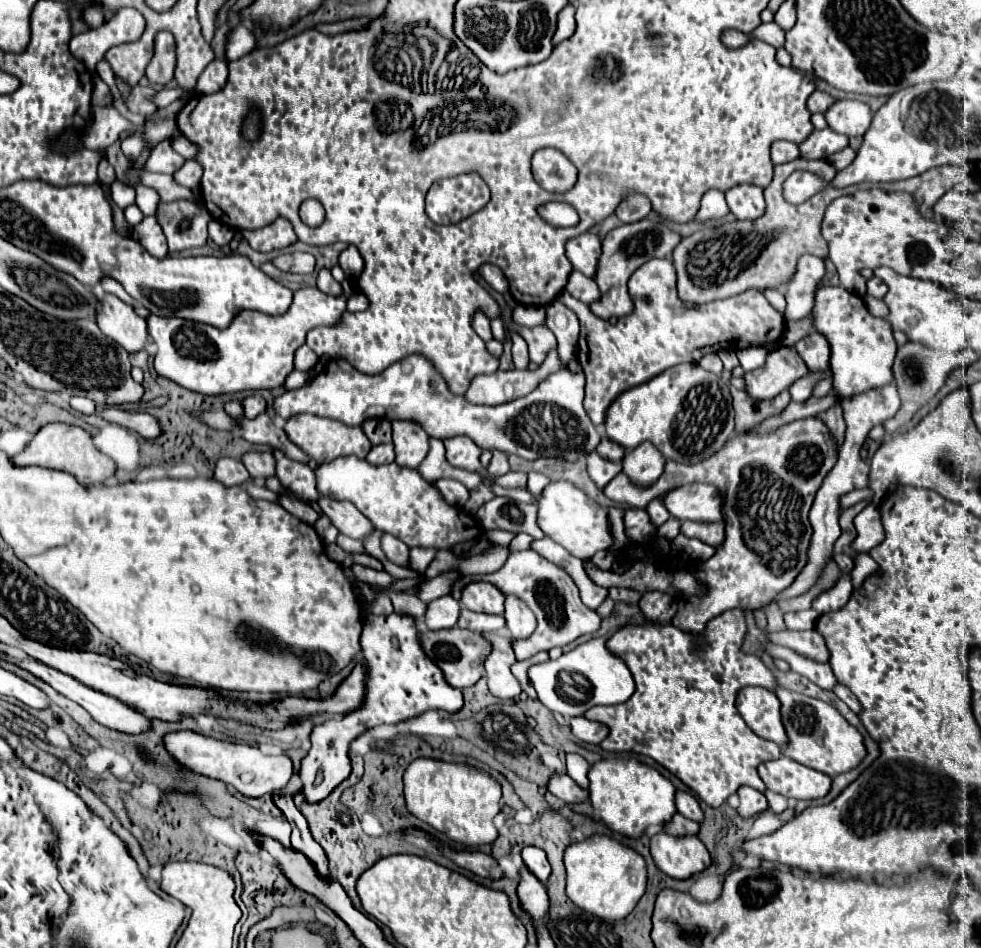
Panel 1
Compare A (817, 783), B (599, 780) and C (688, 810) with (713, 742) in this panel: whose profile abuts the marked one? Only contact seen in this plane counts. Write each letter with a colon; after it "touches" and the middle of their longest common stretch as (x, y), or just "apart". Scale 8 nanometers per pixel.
A: touches (761, 763)
B: touches (621, 755)
C: touches (695, 796)

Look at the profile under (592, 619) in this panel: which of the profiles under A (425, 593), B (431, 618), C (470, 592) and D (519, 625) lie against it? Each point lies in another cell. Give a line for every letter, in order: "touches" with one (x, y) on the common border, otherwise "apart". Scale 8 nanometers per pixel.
A: touches (452, 584)
B: touches (454, 597)
C: touches (482, 581)
D: touches (532, 613)

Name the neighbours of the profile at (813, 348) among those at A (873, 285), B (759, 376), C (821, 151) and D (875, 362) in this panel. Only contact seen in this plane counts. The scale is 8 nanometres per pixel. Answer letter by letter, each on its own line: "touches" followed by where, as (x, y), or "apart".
A: apart
B: touches (802, 359)
C: apart
D: touches (828, 343)

